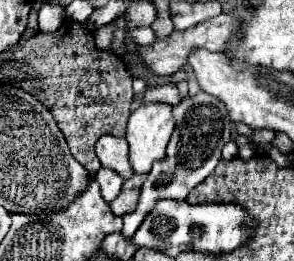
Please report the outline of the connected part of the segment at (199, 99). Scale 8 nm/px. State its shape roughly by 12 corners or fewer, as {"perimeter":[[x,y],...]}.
{"perimeter":[[205,91],[185,97],[167,155],[153,163],[131,239],[159,199],[183,201],[211,175],[231,139],[225,105]]}

